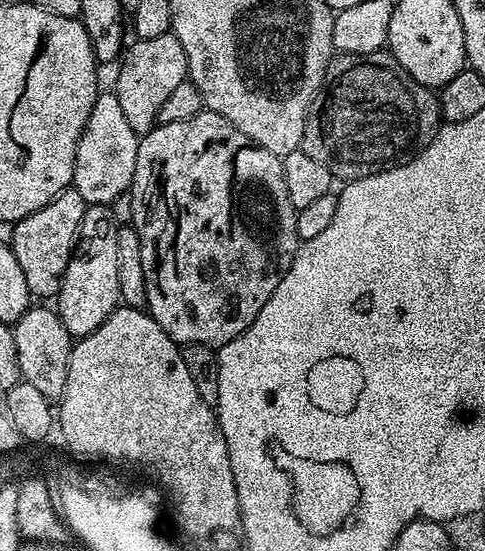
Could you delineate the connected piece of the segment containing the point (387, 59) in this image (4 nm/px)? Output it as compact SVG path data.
M389 49L371 54L338 54L330 59L322 87L312 100L300 148L308 152L312 160L324 164L335 179L363 178L413 158L434 139L439 125L435 91L412 80L410 73L390 55Z

